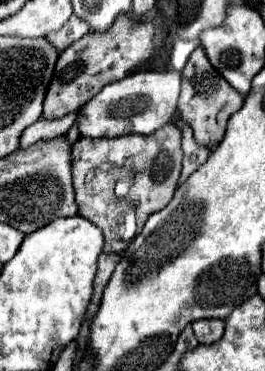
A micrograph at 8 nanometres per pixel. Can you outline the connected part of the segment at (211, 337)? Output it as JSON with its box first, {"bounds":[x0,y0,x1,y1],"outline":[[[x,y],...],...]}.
{"bounds":[193,320,223,344],"outline":[[[197,320],[193,322],[193,332],[199,344],[213,344],[223,336],[223,320]]]}

